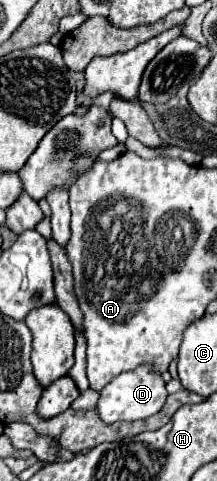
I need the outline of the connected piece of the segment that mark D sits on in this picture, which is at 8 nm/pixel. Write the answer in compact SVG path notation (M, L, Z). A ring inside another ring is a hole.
M140 365L140 369L122 373L118 379L108 383L100 391L100 399L98 399L100 419L104 423L148 419L148 417L156 415L162 409L166 397L168 397L168 393L164 389L164 379L160 375L156 375L156 373L152 373L152 369L148 369L148 365Z

